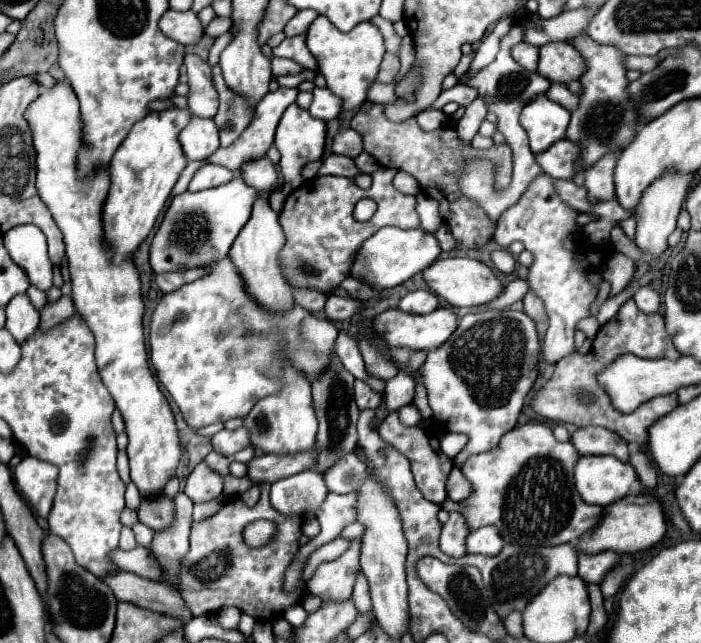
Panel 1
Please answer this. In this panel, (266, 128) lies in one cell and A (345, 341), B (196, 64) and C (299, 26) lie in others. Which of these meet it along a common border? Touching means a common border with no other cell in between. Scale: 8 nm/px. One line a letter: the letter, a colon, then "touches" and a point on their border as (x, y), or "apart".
A: apart
B: apart
C: apart

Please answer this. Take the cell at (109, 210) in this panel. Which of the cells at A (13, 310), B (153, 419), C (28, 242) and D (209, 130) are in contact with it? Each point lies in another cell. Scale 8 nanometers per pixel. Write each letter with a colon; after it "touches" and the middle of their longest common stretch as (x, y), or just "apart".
A: apart
B: touches (103, 207)
C: apart
D: touches (179, 140)

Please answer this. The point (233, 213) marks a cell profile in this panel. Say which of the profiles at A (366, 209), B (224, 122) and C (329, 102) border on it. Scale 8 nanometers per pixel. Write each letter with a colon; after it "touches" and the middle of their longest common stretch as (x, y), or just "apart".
A: apart
B: apart
C: apart

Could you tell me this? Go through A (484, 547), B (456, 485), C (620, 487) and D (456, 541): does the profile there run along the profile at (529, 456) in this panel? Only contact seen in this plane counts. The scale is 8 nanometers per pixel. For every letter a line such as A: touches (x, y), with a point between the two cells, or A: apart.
A: touches (492, 526)
B: touches (467, 481)
C: touches (577, 490)
D: touches (465, 520)

